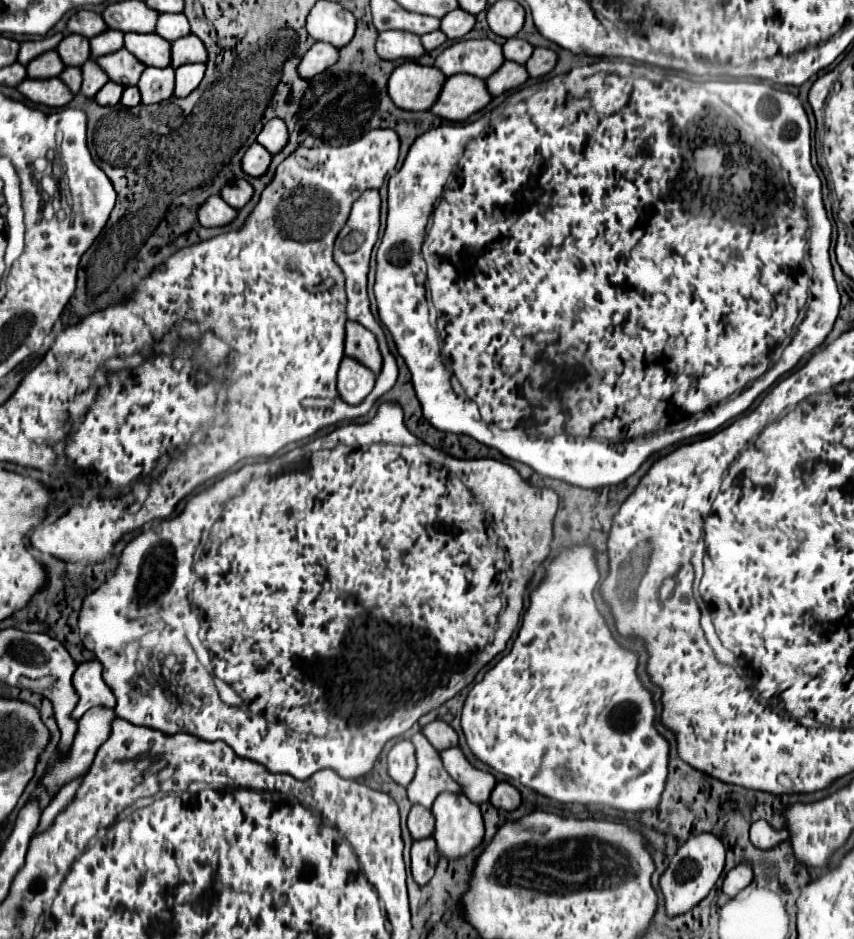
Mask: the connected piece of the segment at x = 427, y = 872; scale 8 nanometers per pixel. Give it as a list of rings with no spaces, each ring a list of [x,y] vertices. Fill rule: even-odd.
[[[434,838],[416,840],[412,844],[412,876],[418,886],[426,886],[436,870],[438,864],[438,852]]]

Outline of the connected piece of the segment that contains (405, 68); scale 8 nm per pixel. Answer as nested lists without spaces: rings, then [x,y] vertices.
[[[404,62],[392,72],[388,92],[392,102],[402,110],[430,110],[444,80],[446,76],[434,66]]]

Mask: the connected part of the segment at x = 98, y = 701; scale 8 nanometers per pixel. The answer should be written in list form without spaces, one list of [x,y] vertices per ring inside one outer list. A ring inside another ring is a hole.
[[[98,660],[84,662],[76,668],[74,672],[74,688],[78,694],[78,704],[70,712],[74,720],[80,720],[82,714],[94,706],[104,706],[104,708],[114,708],[116,698],[110,686],[102,678],[102,664]]]

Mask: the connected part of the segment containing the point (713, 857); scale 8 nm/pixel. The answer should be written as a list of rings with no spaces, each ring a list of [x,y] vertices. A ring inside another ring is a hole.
[[[708,832],[692,836],[688,842],[684,842],[676,850],[676,854],[670,858],[668,868],[660,876],[660,890],[664,894],[666,914],[670,918],[690,912],[694,906],[698,906],[708,896],[708,892],[712,890],[712,886],[716,884],[716,880],[720,878],[724,870],[724,854],[726,850],[722,842],[714,834],[708,834]]]

